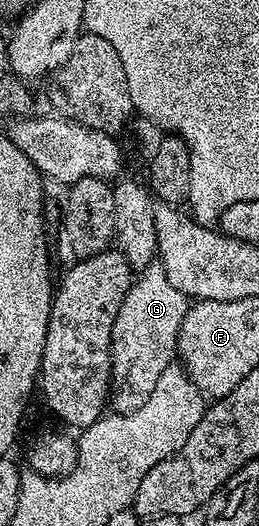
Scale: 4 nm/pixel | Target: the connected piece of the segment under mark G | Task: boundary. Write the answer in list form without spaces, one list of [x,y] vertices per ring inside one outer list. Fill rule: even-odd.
[[[153,262],[137,273],[131,283],[128,294],[120,306],[120,314],[116,314],[116,322],[112,322],[112,338],[110,339],[110,390],[108,404],[114,412],[131,412],[148,400],[148,394],[156,388],[156,381],[166,368],[175,363],[178,351],[178,330],[184,320],[188,307],[188,297],[172,282],[168,282],[168,274],[164,274],[164,266]]]

